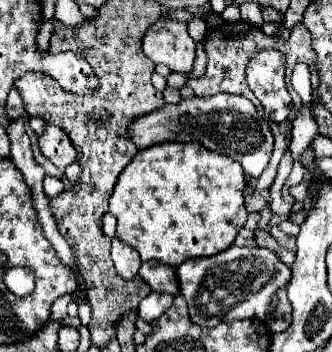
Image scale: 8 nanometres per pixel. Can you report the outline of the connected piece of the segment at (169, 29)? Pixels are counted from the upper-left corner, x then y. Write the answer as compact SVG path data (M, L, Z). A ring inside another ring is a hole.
M155 21L145 33L143 51L155 65L163 63L179 73L189 73L195 63L195 41L181 21Z

